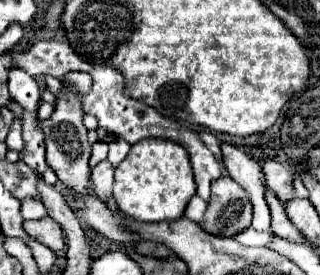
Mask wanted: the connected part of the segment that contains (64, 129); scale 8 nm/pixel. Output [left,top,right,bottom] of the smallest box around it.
[40,74,92,194]

